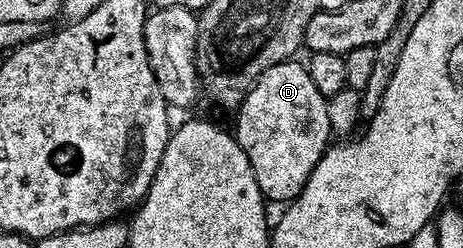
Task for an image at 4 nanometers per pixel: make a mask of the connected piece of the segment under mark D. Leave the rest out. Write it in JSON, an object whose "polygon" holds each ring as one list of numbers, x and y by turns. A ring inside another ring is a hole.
{"polygon":[[285,60,271,66,257,79,236,113,235,135,247,162,251,162,255,182,259,182,266,201,274,200,280,206,296,200,331,144,327,97,315,90,308,67,297,63]]}

